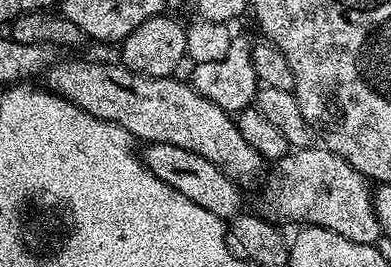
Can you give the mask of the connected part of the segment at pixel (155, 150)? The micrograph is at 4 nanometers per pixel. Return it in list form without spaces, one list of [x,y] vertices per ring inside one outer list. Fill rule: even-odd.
[[[150,143],[144,150],[145,152],[140,152],[139,155],[141,162],[150,167],[167,185],[171,185],[176,191],[183,193],[183,197],[187,197],[187,201],[195,201],[195,205],[203,205],[203,209],[207,209],[207,213],[215,213],[215,217],[226,221],[242,214],[242,188],[231,176],[223,173],[223,169],[219,169],[219,165],[211,165],[211,161],[207,161],[207,157],[199,157],[199,153],[191,153],[191,149],[179,149],[179,145],[163,145],[162,143]]]

